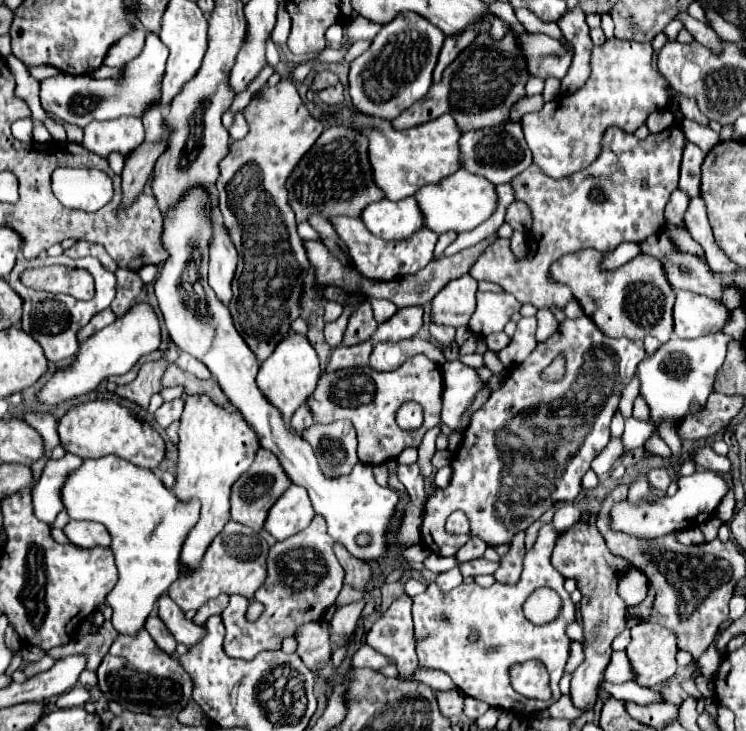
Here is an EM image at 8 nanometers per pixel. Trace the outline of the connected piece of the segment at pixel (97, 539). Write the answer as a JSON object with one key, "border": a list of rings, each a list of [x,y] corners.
{"border":[[[69,521],[63,531],[67,539],[77,547],[109,545],[111,541],[111,537],[107,535],[107,529],[95,521]]]}

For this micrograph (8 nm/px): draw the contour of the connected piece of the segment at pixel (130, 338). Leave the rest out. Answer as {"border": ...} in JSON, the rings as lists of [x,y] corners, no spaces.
{"border":[[[135,303],[115,323],[97,331],[93,337],[89,337],[79,347],[79,353],[77,353],[77,359],[73,365],[57,369],[57,373],[39,391],[39,401],[47,403],[47,405],[57,405],[67,399],[87,395],[107,377],[127,373],[141,355],[147,355],[147,353],[159,349],[159,345],[161,345],[161,323],[159,323],[155,309],[147,303]]]}

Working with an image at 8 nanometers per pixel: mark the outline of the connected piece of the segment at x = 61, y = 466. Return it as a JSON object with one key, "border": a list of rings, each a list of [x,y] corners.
{"border":[[[65,453],[63,459],[53,461],[49,459],[41,481],[33,487],[33,507],[35,507],[35,517],[45,521],[45,523],[53,523],[57,513],[61,513],[63,503],[59,499],[59,485],[63,485],[63,475],[67,475],[67,471],[71,471],[71,467],[79,467],[81,459]]]}

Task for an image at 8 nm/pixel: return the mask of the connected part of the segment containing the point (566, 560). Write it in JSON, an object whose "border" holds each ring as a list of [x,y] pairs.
{"border":[[[593,521],[575,523],[565,533],[559,535],[551,565],[563,575],[571,577],[581,591],[581,617],[583,617],[583,663],[575,669],[571,679],[571,699],[575,707],[591,709],[595,703],[597,687],[603,681],[603,671],[611,657],[613,639],[625,629],[625,601],[617,593],[617,583],[625,571],[631,569],[631,563],[619,555],[613,555],[605,543],[605,537],[599,533]]]}

